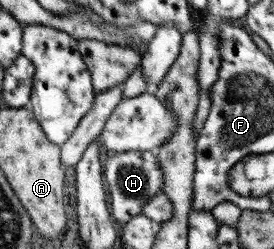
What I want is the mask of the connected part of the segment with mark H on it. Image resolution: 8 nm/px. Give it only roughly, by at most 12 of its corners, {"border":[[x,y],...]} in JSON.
{"border":[[110,152],[112,218],[142,214],[164,190],[156,152]]}

